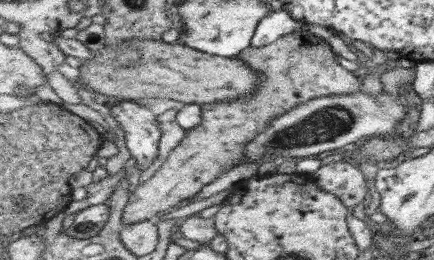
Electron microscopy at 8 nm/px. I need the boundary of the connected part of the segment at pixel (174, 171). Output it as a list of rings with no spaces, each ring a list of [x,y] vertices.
[[[297,31],[293,34],[287,34],[283,38],[263,46],[263,48],[249,48],[241,54],[237,54],[237,58],[243,59],[249,63],[253,69],[261,73],[263,82],[259,84],[259,88],[248,98],[239,98],[239,100],[217,102],[202,105],[203,122],[191,130],[187,131],[185,138],[173,152],[169,154],[169,158],[165,160],[165,164],[161,166],[161,170],[157,170],[148,182],[139,184],[132,193],[127,209],[123,216],[124,227],[152,221],[159,218],[170,211],[179,208],[185,202],[190,200],[198,192],[216,181],[227,170],[231,170],[239,164],[239,161],[245,157],[245,149],[252,144],[253,139],[259,133],[269,128],[281,113],[293,109],[293,107],[312,101],[319,97],[328,97],[331,95],[343,95],[345,93],[353,93],[361,89],[361,75],[357,72],[349,71],[343,68],[337,62],[337,56],[323,38],[313,36],[309,32]]]

